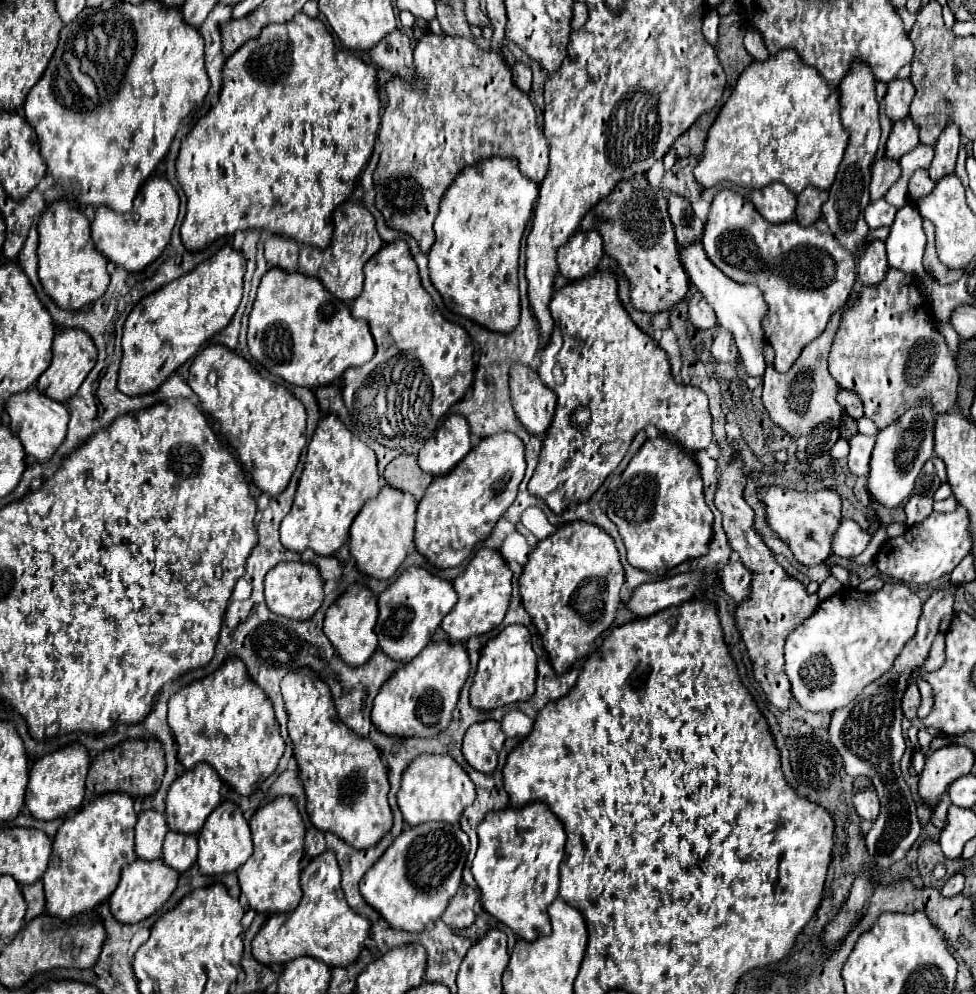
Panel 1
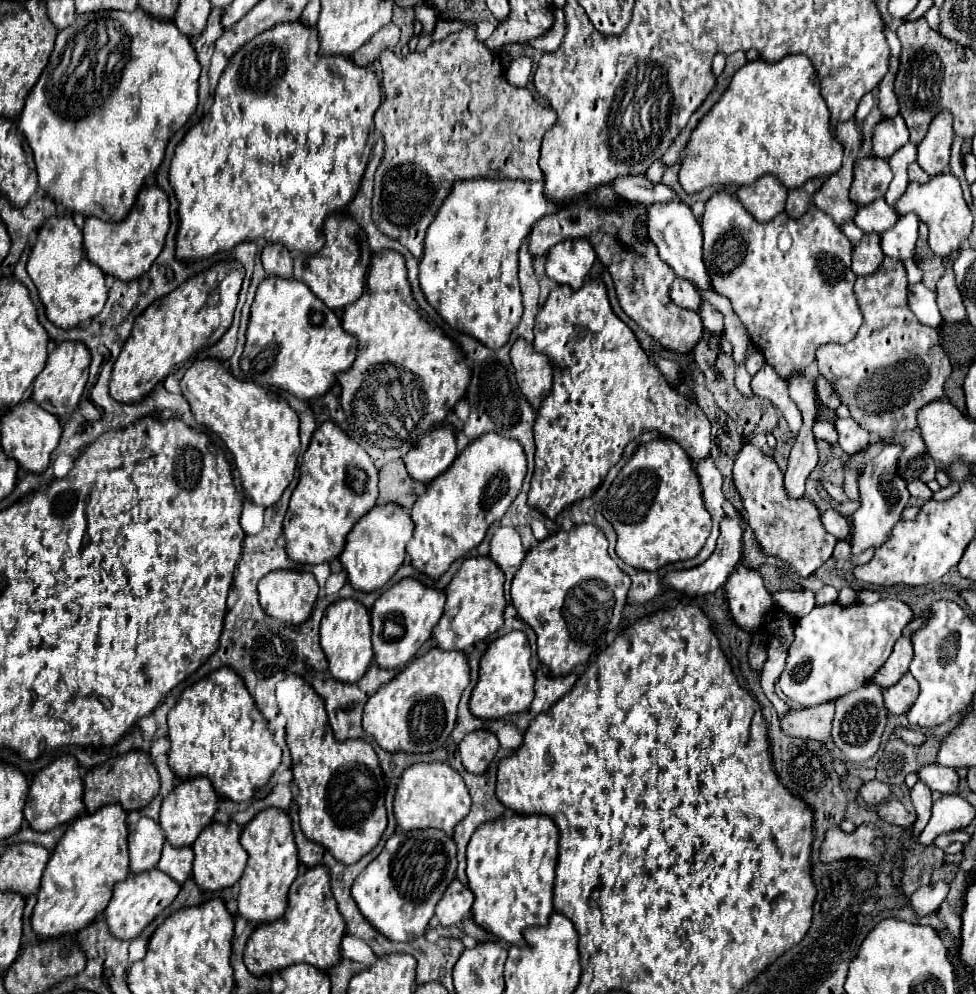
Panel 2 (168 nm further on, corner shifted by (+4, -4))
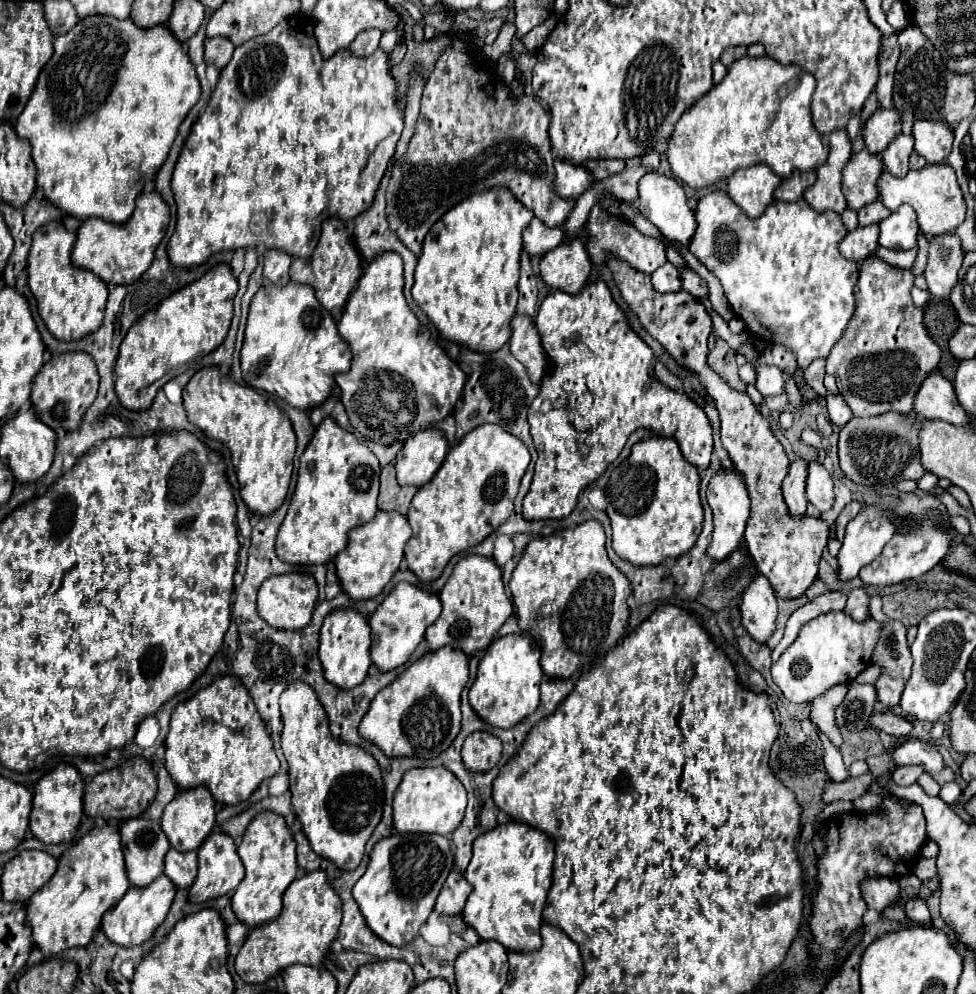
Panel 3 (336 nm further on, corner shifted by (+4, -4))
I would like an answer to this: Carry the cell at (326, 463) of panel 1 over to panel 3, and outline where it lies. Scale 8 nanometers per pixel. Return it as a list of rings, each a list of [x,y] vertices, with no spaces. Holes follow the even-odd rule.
[[[325,418],[317,426],[311,442],[307,444],[301,456],[295,494],[289,504],[287,516],[277,532],[277,544],[275,544],[277,556],[289,564],[327,564],[329,560],[333,560],[341,550],[347,548],[349,532],[369,522],[377,514],[379,474],[381,468],[377,456],[363,442],[359,442],[355,434],[343,430],[333,418]]]

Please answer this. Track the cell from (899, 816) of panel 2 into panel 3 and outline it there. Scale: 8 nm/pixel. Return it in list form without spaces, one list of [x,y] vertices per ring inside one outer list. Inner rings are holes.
[[[865,773],[858,778],[849,778],[845,782],[829,782],[823,790],[823,802],[833,802],[833,800],[855,800],[859,798],[861,792],[867,792],[871,780],[874,779],[873,774]]]

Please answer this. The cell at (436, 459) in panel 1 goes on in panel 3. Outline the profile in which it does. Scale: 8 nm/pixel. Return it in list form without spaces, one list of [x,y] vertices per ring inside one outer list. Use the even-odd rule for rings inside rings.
[[[423,430],[405,442],[397,452],[395,470],[401,486],[425,486],[447,456],[449,444],[441,430]]]

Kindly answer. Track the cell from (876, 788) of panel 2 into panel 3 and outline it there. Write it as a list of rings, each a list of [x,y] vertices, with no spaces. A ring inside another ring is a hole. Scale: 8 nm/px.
[[[901,766],[901,768],[895,768],[891,772],[893,780],[901,786],[909,786],[909,784],[915,784],[917,778],[923,774],[923,768],[921,766]]]

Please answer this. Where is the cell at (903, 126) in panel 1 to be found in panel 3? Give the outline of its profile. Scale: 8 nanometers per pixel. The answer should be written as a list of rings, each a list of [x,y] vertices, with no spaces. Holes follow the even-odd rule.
[[[879,108],[865,122],[863,140],[871,154],[881,154],[899,132],[899,112],[895,108]]]

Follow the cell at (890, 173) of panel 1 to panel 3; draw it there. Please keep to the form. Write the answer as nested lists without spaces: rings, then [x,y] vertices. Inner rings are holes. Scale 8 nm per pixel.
[[[869,150],[855,152],[843,168],[843,194],[847,198],[849,208],[859,210],[865,204],[871,204],[879,198],[879,190],[875,188],[875,180],[883,172],[883,162],[879,156]]]

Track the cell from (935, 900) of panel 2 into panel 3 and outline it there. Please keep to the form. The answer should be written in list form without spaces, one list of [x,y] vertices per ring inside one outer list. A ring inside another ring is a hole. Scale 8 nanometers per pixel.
[[[917,898],[917,900],[909,900],[903,904],[903,910],[907,914],[907,918],[919,926],[923,924],[929,924],[931,922],[931,916],[929,916],[929,908],[925,904],[925,900]]]

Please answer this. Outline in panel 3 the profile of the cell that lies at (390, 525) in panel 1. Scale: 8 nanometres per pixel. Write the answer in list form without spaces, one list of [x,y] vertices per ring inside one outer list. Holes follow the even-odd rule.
[[[379,510],[371,522],[351,530],[347,548],[339,552],[339,556],[335,556],[335,570],[343,592],[351,600],[369,600],[381,594],[391,576],[399,570],[399,564],[403,560],[403,548],[409,538],[411,526],[407,518],[401,516],[399,512]]]

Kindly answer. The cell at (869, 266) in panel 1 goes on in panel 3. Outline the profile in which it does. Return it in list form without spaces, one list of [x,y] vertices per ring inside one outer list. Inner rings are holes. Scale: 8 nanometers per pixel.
[[[879,224],[857,226],[855,230],[847,232],[845,238],[839,242],[839,252],[847,260],[861,262],[869,256],[869,252],[873,252],[879,246],[877,236],[879,236]]]

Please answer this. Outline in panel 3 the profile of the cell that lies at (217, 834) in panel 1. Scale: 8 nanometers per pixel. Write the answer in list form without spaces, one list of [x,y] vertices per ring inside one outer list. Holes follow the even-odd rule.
[[[213,832],[211,836],[207,836],[203,846],[197,850],[197,856],[199,856],[199,874],[193,882],[193,886],[189,888],[191,902],[199,904],[199,902],[207,902],[207,900],[231,894],[243,880],[243,864],[237,854],[237,846],[235,846],[233,838],[227,836],[225,832]]]

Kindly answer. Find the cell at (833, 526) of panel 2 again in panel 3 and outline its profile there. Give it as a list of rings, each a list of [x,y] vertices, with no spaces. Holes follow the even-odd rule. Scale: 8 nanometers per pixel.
[[[819,460],[809,462],[807,470],[809,470],[809,476],[807,476],[807,500],[817,510],[829,510],[833,506],[833,500],[835,500],[831,472]]]

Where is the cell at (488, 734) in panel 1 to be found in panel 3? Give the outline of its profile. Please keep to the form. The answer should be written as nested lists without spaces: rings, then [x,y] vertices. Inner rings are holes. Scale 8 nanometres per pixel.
[[[473,732],[461,748],[463,766],[471,772],[487,772],[501,758],[501,740],[489,732]]]

